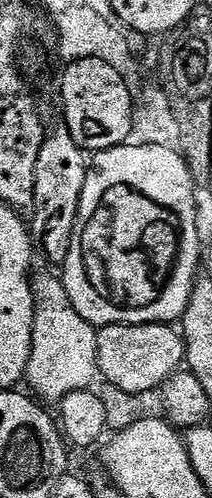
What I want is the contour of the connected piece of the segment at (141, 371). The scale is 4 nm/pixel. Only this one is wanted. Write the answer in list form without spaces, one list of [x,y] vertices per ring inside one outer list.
[[[117,323],[98,331],[96,353],[101,378],[124,393],[145,396],[153,387],[161,388],[183,366],[186,342],[173,326],[164,323]]]

